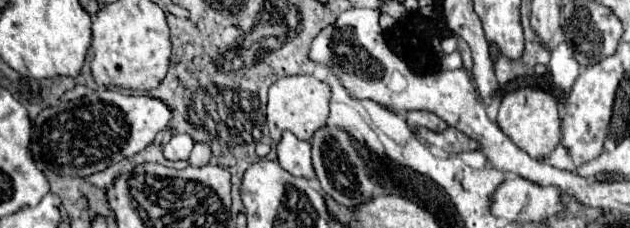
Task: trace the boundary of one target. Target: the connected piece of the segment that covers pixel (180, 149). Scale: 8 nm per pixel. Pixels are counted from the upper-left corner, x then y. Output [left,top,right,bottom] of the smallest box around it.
[164,135,194,161]

